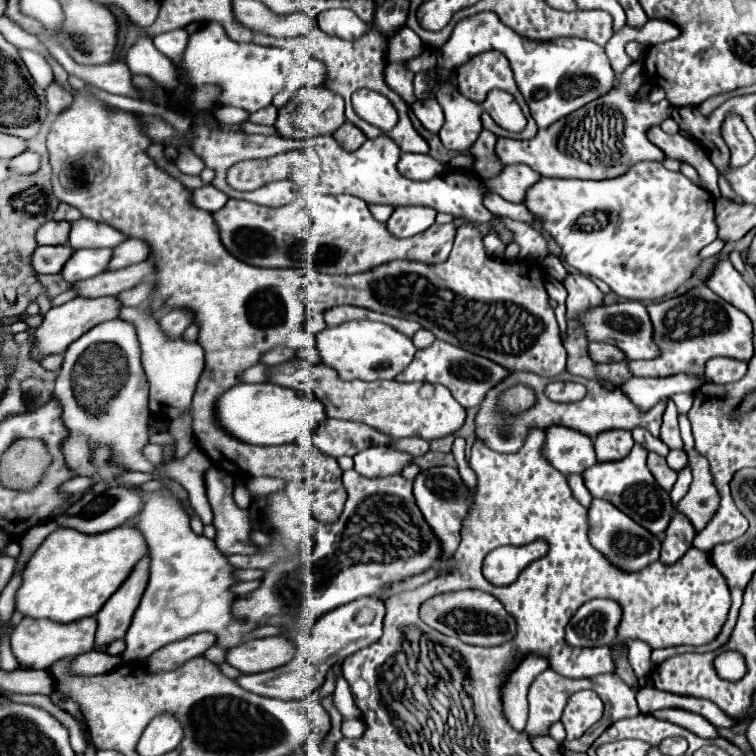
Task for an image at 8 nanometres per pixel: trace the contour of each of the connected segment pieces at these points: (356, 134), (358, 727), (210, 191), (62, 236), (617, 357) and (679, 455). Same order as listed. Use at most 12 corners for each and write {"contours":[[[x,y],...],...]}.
{"contours":[[[346,122],[334,138],[346,152],[358,150],[366,136]],[[344,720],[342,734],[356,738],[364,732],[360,720]],[[210,184],[192,192],[196,208],[216,212],[228,196]],[[46,222],[36,232],[38,244],[66,244],[70,222]],[[590,342],[594,362],[622,362],[626,358],[612,344]],[[670,450],[670,468],[682,470],[688,462],[684,450]]]}

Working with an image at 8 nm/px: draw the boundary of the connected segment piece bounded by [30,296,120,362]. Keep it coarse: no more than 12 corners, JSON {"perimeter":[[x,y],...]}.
{"perimeter":[[114,296],[74,298],[50,308],[34,332],[40,362],[118,316]]}

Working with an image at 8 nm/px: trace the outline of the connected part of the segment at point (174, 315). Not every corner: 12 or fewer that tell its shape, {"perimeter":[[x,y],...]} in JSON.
{"perimeter":[[170,310],[160,318],[170,340],[182,336],[192,322],[190,312]]}

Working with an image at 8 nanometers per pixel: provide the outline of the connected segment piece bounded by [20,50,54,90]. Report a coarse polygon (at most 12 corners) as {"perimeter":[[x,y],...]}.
{"perimeter":[[20,50],[42,90],[54,82],[50,64],[32,50]]}

